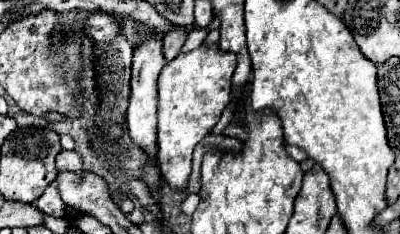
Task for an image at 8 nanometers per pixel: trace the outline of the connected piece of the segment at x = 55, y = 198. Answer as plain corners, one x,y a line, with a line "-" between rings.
52,182
46,192
36,200
36,208
42,210
44,214
48,216
54,216
54,218
64,218
66,216
66,204
62,202
62,198
58,196
58,188
56,184

